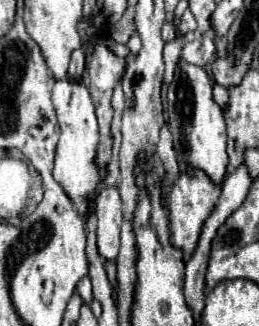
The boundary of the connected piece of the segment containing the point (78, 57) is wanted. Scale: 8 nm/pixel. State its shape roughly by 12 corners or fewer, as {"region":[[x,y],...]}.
{"region":[[84,49],[74,51],[70,75],[82,77],[86,65]]}

